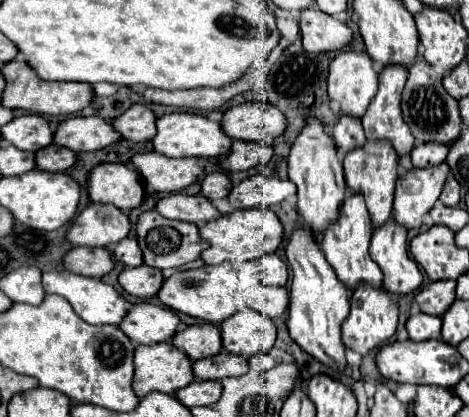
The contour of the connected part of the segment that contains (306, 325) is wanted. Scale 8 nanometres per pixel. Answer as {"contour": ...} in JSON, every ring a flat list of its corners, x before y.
{"contour":[[301,227,293,231,291,241,285,249,289,265,293,267,293,283,291,283,291,303,289,303,289,335,293,341,313,359,323,363,325,367,345,373,345,345,341,341,341,325,349,315,349,291,335,281,333,269,327,265,319,241,311,235,309,229]]}

